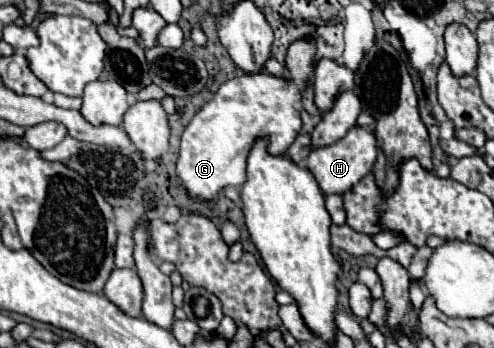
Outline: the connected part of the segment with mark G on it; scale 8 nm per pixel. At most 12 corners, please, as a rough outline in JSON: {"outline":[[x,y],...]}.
{"outline":[[314,39],[290,45],[288,79],[226,81],[180,139],[176,175],[216,203],[244,183],[256,139],[284,155],[312,75]]}

